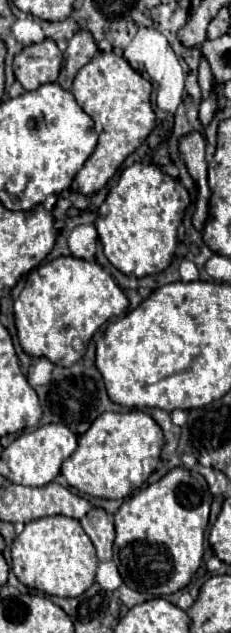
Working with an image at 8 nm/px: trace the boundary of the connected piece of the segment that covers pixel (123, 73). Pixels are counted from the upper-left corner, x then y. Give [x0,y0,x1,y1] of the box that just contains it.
[71,52,155,196]

